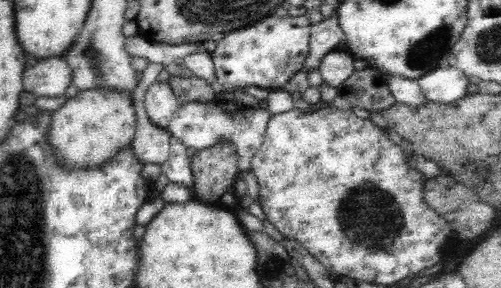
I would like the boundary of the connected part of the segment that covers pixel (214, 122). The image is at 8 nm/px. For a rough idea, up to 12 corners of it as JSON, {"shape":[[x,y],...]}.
{"shape":[[214,100],[175,110],[166,130],[185,147],[231,141],[250,169],[268,108],[226,113]]}

